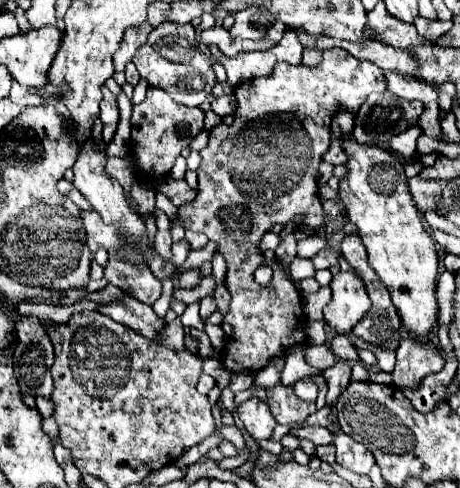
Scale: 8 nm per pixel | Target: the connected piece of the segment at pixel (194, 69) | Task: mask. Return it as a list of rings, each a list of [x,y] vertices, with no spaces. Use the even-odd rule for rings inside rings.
[[[162,22],[158,28],[154,28],[148,34],[148,40],[138,48],[132,62],[136,64],[140,78],[146,80],[150,86],[162,88],[164,92],[168,92],[172,96],[172,100],[176,100],[180,104],[184,104],[184,94],[192,94],[192,96],[196,96],[196,100],[192,100],[192,106],[200,106],[206,100],[206,96],[210,94],[216,80],[214,80],[214,70],[212,70],[210,60],[192,42],[192,38],[196,38],[192,24]]]

